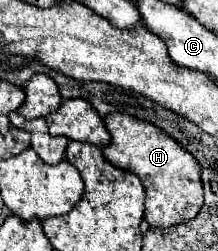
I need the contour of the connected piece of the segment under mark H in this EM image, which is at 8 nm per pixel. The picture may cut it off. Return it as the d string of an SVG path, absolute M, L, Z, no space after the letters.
M110 113L104 117L104 125L112 137L112 143L102 147L104 157L120 167L136 173L146 187L146 213L144 219L150 227L172 227L186 223L198 215L202 209L202 179L200 165L192 153L188 153L180 143L170 139L160 127L140 121L126 113Z

